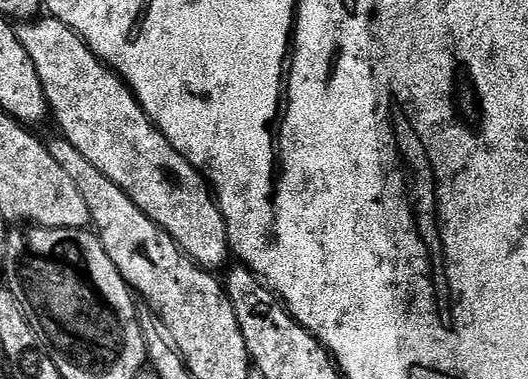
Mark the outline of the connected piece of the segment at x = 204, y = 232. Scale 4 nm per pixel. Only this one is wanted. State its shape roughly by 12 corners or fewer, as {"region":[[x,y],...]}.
{"region":[[16,27],[60,133],[210,272],[205,177],[75,31]]}

